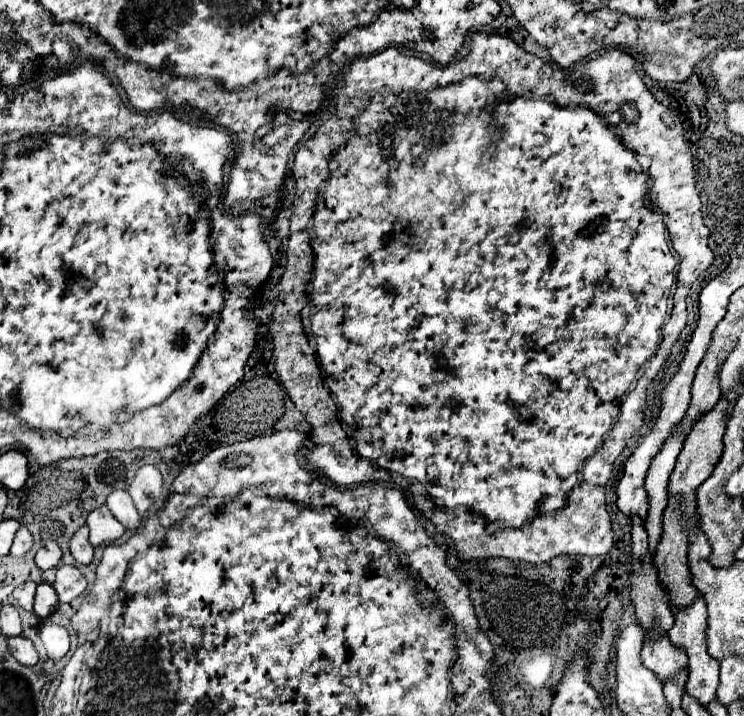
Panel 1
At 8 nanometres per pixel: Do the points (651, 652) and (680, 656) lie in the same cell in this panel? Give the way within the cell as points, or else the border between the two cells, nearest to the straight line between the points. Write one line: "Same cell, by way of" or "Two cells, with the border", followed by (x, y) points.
Same cell, by way of (666, 654)

